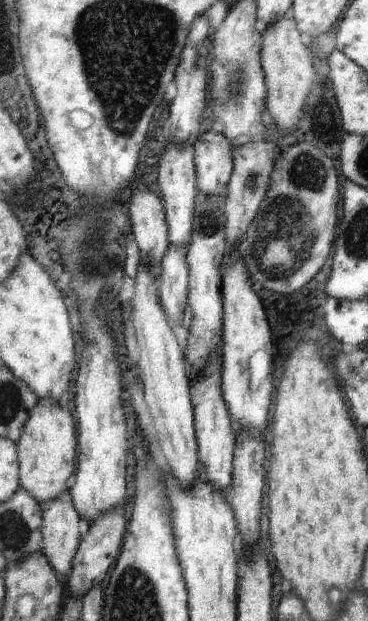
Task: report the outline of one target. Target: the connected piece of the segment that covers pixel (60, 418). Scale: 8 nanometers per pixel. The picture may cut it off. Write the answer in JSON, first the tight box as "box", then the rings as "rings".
{"box":[16,400,77,505],"rings":[[[37,400],[29,420],[16,442],[18,454],[18,472],[20,488],[27,490],[39,505],[49,502],[70,487],[77,458],[77,439],[75,438],[75,420],[69,416],[61,404],[53,400]]]}

